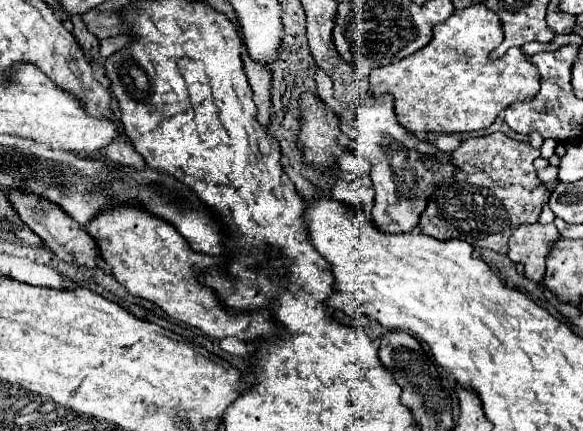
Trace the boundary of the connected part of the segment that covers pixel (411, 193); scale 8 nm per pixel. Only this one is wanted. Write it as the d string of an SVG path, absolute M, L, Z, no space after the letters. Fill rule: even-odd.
M367 92L359 100L355 152L371 164L371 180L375 188L375 206L371 212L373 222L379 230L391 234L415 230L431 194L435 192L435 186L451 180L459 170L451 162L451 154L437 150L437 146L427 140L419 140L397 122L393 96L389 94L375 98Z

